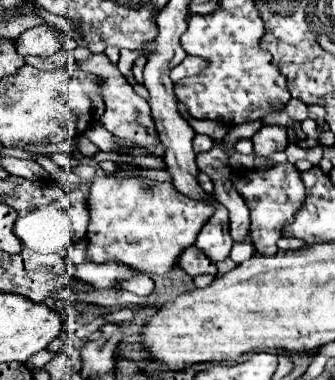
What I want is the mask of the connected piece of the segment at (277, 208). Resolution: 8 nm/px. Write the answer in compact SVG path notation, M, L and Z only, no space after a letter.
M277 164L271 170L257 172L257 170L231 170L233 188L243 196L245 204L251 210L251 240L257 246L257 252L263 256L273 256L277 252L277 240L283 234L283 226L293 222L295 212L303 206L305 200L305 186L295 166L291 164Z

